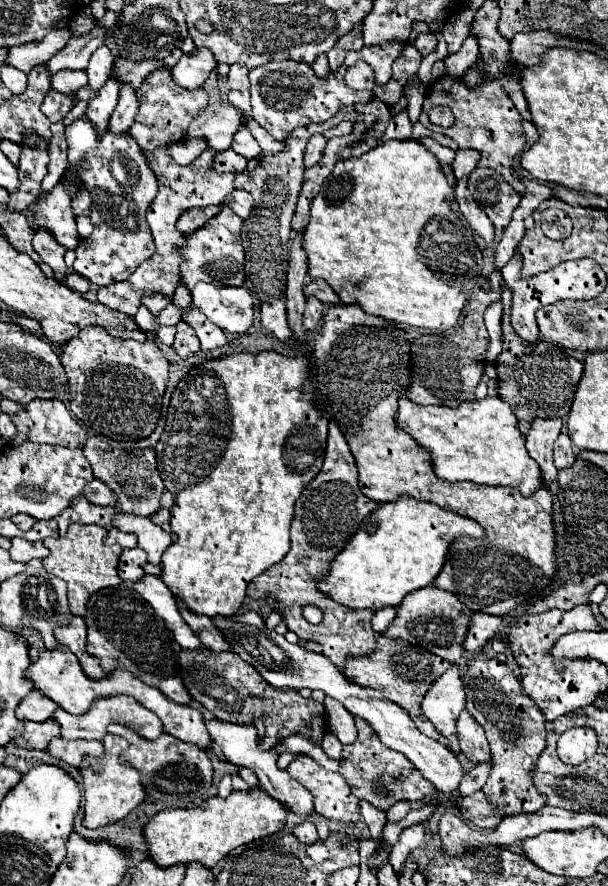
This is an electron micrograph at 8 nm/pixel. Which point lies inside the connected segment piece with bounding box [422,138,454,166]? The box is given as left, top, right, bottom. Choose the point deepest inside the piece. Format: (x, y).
(445, 156)

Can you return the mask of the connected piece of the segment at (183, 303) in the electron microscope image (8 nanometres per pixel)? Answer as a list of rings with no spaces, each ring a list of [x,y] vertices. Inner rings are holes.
[[[182,284],[176,288],[176,292],[174,292],[174,296],[172,296],[172,304],[174,304],[176,308],[180,308],[180,310],[186,310],[186,308],[192,304],[192,296],[190,296],[190,292],[188,292]]]

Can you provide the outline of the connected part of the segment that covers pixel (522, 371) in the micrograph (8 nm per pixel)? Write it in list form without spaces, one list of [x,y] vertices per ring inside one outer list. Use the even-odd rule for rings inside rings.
[[[504,284],[502,288],[502,352],[496,358],[494,366],[498,372],[498,396],[510,404],[514,416],[518,418],[518,430],[526,436],[534,418],[566,418],[570,412],[570,404],[574,400],[574,392],[578,380],[582,376],[582,362],[568,356],[558,346],[538,342],[526,344],[510,324],[510,310],[512,310],[512,292]]]

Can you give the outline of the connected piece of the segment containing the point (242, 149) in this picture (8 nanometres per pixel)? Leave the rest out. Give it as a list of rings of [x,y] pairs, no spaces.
[[[240,130],[234,134],[234,140],[232,140],[232,146],[230,146],[234,152],[238,152],[240,156],[244,158],[256,158],[262,150],[258,146],[258,142],[254,140],[254,136],[246,130]]]

